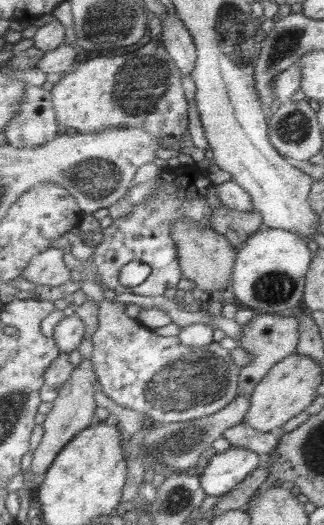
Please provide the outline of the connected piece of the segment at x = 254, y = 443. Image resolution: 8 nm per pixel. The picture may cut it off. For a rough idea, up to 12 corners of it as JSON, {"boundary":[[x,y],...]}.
{"boundary":[[244,423],[226,430],[232,447],[260,455],[276,452],[279,431],[260,432]]}

